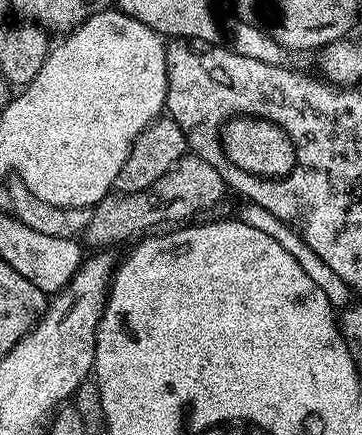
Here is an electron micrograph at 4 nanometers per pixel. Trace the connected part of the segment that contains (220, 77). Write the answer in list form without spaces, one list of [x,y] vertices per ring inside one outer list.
[[[170,44],[166,47],[166,75],[168,76],[168,88],[166,89],[166,109],[165,113],[169,118],[176,124],[180,124],[180,128],[184,132],[186,137],[186,145],[198,158],[202,158],[208,164],[212,164],[212,168],[216,168],[216,172],[220,172],[225,175],[228,168],[228,156],[224,152],[222,147],[222,128],[230,121],[231,118],[235,116],[249,116],[251,114],[266,116],[270,121],[271,127],[283,130],[285,137],[287,139],[292,139],[298,141],[300,144],[304,144],[308,141],[308,131],[310,130],[310,125],[313,124],[315,120],[324,120],[324,112],[320,108],[315,108],[314,110],[310,105],[314,102],[314,86],[305,78],[302,74],[297,74],[294,70],[289,70],[286,64],[277,66],[276,64],[268,64],[267,62],[261,62],[256,60],[252,56],[244,56],[238,53],[237,50],[233,48],[227,48],[227,50],[214,50],[218,48],[206,48],[202,55],[198,55],[196,51],[193,50],[193,45],[190,44]]]

